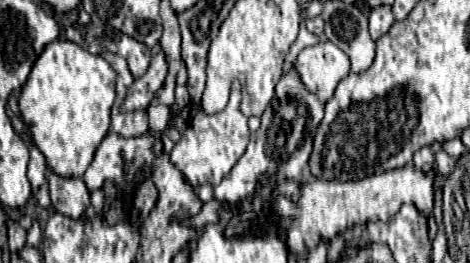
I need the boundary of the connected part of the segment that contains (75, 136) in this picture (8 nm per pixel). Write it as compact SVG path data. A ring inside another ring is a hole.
M57 39L43 49L31 67L31 75L19 93L19 113L29 125L35 147L43 153L47 167L59 177L81 177L109 131L111 107L115 103L115 71L85 47Z

